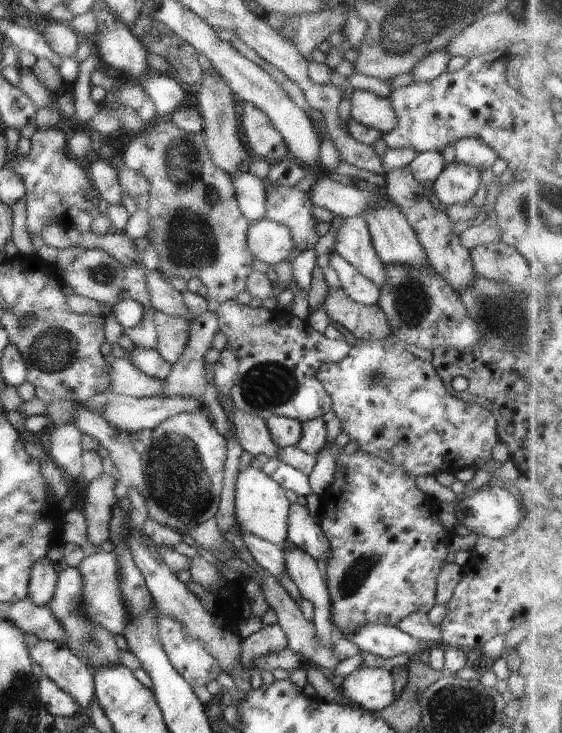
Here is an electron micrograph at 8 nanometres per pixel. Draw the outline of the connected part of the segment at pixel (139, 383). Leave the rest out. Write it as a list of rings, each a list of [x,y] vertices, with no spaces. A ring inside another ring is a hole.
[[[126,356],[116,357],[110,369],[110,395],[126,395],[136,398],[155,397],[160,395],[165,387],[165,380],[146,376]]]

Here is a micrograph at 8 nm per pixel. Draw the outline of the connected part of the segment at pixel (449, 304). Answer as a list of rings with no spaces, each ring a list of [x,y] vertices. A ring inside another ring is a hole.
[[[386,265],[386,286],[380,292],[379,306],[386,316],[391,328],[391,335],[396,336],[400,342],[408,346],[433,349],[436,347],[450,347],[465,349],[481,341],[481,332],[474,320],[468,316],[466,306],[462,304],[457,292],[450,288],[448,282],[442,280],[436,272],[430,268],[406,268],[404,266]]]

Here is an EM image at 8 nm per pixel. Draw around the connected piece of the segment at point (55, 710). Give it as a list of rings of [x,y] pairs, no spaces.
[[[48,677],[38,678],[39,697],[44,708],[53,716],[74,717],[78,714],[78,705],[70,694],[66,694]]]

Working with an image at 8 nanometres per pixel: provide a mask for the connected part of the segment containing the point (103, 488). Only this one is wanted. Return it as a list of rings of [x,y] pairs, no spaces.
[[[104,474],[92,480],[86,488],[84,511],[87,524],[86,536],[97,551],[101,544],[109,538],[109,522],[112,518],[114,505],[118,498],[114,495],[114,478]]]

